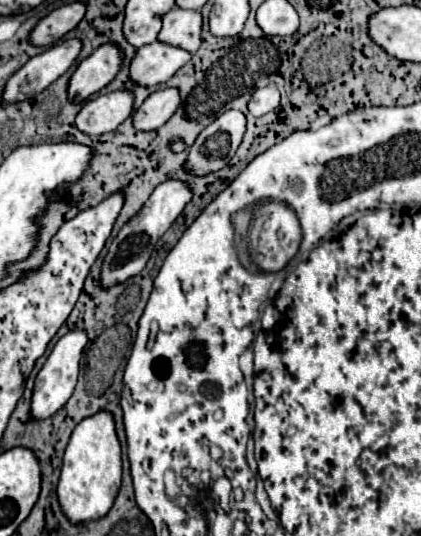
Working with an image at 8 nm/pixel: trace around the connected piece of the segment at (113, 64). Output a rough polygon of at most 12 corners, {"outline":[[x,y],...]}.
{"outline":[[106,43],[78,63],[68,99],[84,103],[120,71],[122,53]]}

